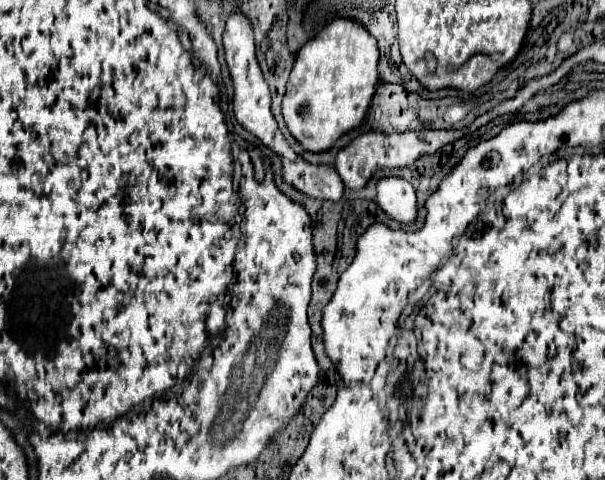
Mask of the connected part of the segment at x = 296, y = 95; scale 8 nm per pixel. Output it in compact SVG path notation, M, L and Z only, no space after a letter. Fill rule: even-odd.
M336 18L296 54L282 114L288 130L310 152L324 152L348 130L360 126L378 84L378 44L356 20Z

